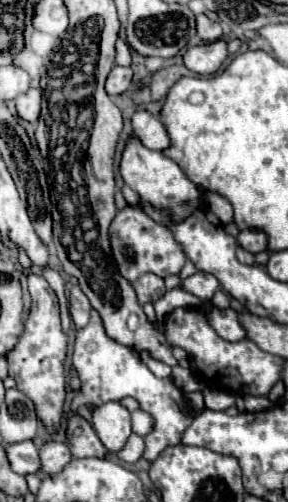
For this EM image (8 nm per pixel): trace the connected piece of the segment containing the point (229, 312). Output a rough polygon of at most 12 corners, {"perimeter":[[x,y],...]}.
{"perimeter":[[233,308],[207,314],[213,330],[229,342],[247,338]]}

